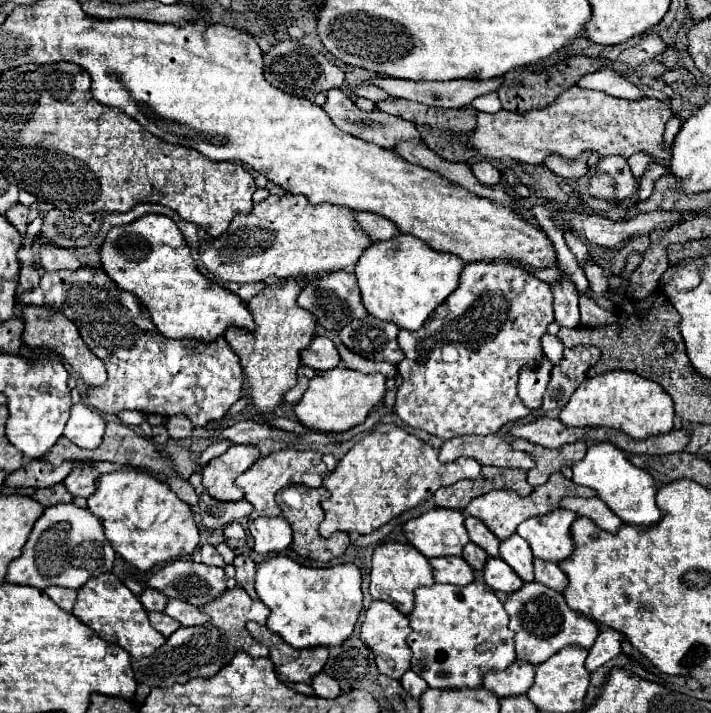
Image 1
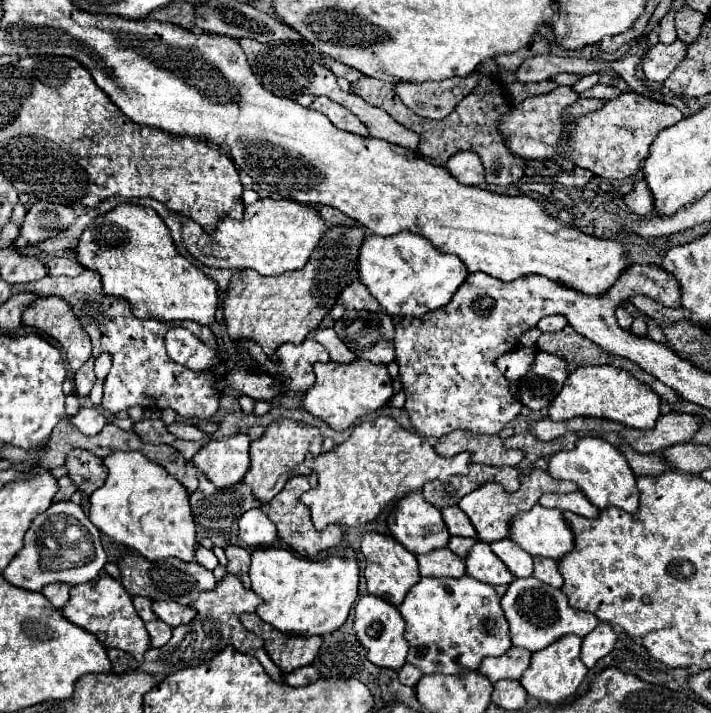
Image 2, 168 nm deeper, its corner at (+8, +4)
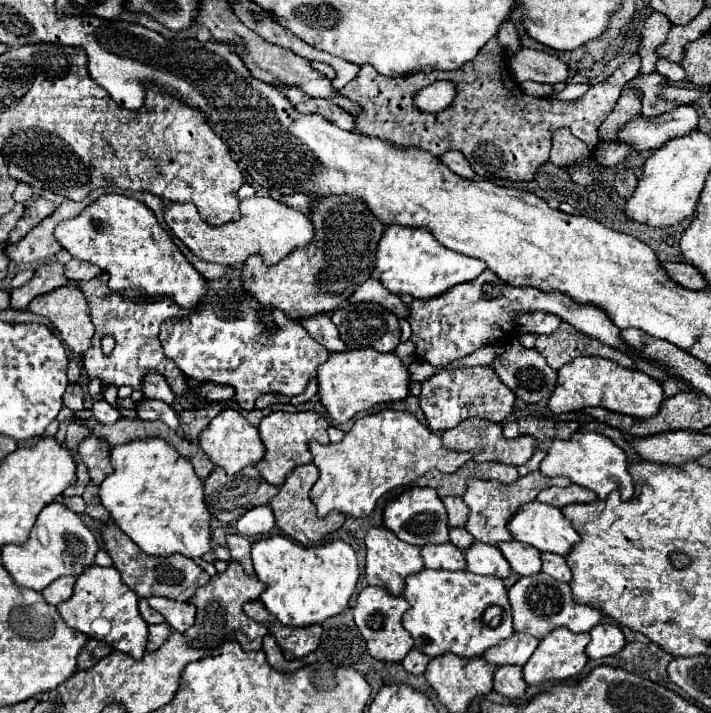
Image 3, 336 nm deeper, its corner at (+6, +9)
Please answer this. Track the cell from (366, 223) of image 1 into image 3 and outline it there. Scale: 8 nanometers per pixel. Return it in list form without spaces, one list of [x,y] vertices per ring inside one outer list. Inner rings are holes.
[[[288,195],[288,197],[280,197],[280,201],[284,201],[286,205],[302,211],[304,215],[312,213],[312,199],[308,195]]]

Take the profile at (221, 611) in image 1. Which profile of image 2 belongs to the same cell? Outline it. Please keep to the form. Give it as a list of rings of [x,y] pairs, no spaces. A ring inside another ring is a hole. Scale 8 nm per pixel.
[[[228,574],[216,584],[214,590],[202,592],[198,596],[198,600],[192,604],[198,612],[196,618],[190,624],[182,624],[182,626],[174,628],[172,638],[168,640],[166,646],[162,646],[158,650],[150,648],[146,652],[144,662],[136,662],[134,658],[130,658],[128,654],[124,654],[122,650],[116,650],[116,648],[106,650],[108,658],[112,662],[112,670],[114,672],[126,672],[130,668],[136,668],[136,670],[144,670],[148,674],[160,676],[162,670],[164,670],[164,674],[172,674],[172,672],[178,672],[178,670],[184,670],[184,668],[190,668],[190,666],[200,666],[200,664],[208,662],[210,658],[214,658],[226,646],[234,646],[236,650],[240,650],[244,654],[252,654],[254,650],[262,648],[264,642],[262,642],[262,638],[258,638],[256,634],[248,632],[242,626],[240,616],[244,612],[254,612],[258,604],[260,604],[260,596],[254,594],[252,590],[246,590],[242,586],[240,578]]]

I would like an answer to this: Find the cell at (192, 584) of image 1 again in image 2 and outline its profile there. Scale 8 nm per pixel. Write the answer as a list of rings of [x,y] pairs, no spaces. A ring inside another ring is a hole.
[[[126,554],[120,562],[120,582],[130,596],[146,596],[150,600],[174,600],[178,604],[192,604],[204,590],[212,590],[216,586],[216,578],[212,572],[204,570],[198,562],[184,562],[176,558],[150,562],[140,554]]]

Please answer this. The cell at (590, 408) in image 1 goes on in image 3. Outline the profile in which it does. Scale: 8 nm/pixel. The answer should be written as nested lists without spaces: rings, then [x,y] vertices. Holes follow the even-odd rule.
[[[578,357],[558,371],[556,389],[548,401],[552,413],[570,413],[582,407],[604,407],[614,413],[646,419],[658,413],[664,401],[662,385],[638,369],[620,367],[602,357]]]

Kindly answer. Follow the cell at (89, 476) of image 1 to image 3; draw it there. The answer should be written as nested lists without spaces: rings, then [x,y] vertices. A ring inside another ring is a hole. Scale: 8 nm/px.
[[[86,437],[78,445],[78,455],[80,461],[88,467],[88,475],[94,485],[100,485],[106,475],[112,473],[112,463],[110,463],[110,447],[96,437]]]

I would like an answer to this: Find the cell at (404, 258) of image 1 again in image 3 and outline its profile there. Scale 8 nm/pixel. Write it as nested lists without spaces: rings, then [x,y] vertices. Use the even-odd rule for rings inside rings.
[[[400,225],[386,227],[376,249],[376,271],[380,275],[378,277],[380,283],[394,295],[406,293],[414,299],[424,299],[424,301],[444,295],[446,291],[450,291],[460,283],[476,279],[484,269],[486,269],[484,261],[470,259],[462,253],[438,245],[438,241],[434,241],[434,237],[426,229],[418,227],[400,227]]]

